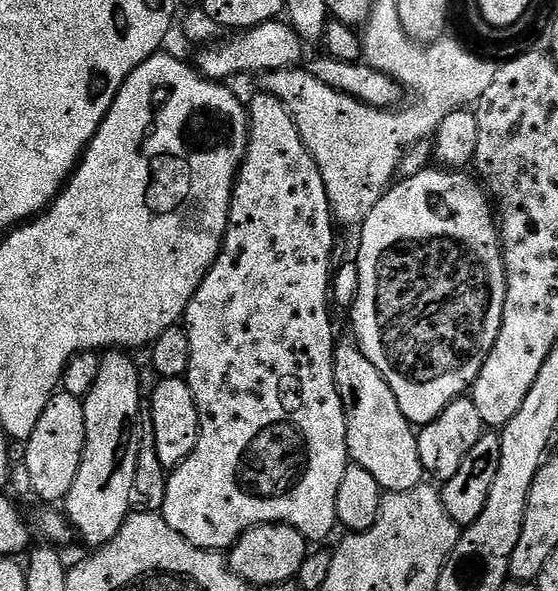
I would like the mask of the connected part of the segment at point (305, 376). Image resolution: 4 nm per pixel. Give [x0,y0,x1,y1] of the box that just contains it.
[161,92,349,552]

